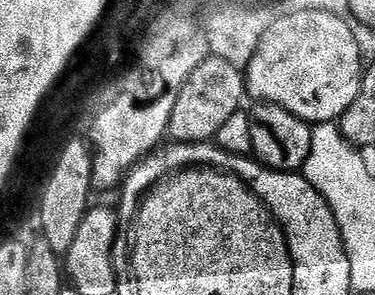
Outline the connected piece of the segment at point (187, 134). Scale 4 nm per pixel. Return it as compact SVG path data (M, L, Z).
M209 55L190 74L180 88L178 102L170 114L168 136L178 144L202 144L215 141L219 128L235 112L241 111L240 104L246 100L246 76L241 69L220 57Z

